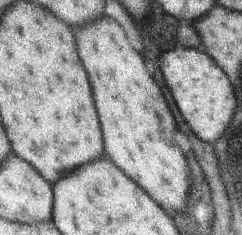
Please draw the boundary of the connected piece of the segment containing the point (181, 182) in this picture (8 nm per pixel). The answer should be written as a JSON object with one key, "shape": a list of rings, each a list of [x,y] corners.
{"shape":[[[104,16],[104,20],[96,20],[88,28],[78,27],[76,32],[80,38],[80,56],[84,56],[92,88],[96,88],[96,108],[100,108],[100,120],[104,120],[106,155],[114,164],[120,164],[158,204],[170,204],[174,210],[180,210],[190,186],[190,170],[172,138],[176,122],[142,56],[132,50],[126,33],[112,17]]]}

